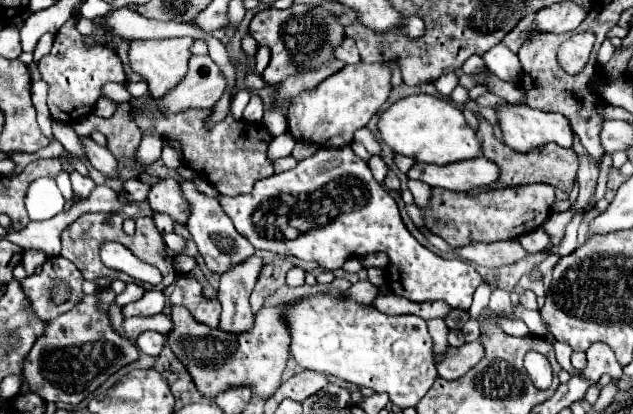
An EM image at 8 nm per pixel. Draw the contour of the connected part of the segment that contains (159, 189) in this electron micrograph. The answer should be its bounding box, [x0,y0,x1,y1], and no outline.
[148,180,190,224]

